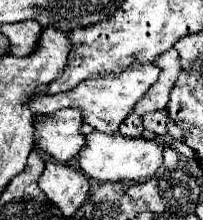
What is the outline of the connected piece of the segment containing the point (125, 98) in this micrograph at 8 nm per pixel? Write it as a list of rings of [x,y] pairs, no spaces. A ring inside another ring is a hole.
[[[133,59],[129,63],[127,69],[123,69],[121,73],[109,73],[109,75],[93,75],[89,79],[85,79],[83,83],[79,83],[75,89],[59,93],[59,95],[41,95],[41,97],[33,97],[29,107],[33,113],[55,113],[59,109],[67,109],[67,107],[79,107],[85,113],[85,121],[95,127],[101,133],[113,135],[119,125],[125,121],[125,117],[129,113],[133,113],[135,103],[149,91],[149,87],[159,79],[159,67],[155,63],[141,63],[139,59]]]

